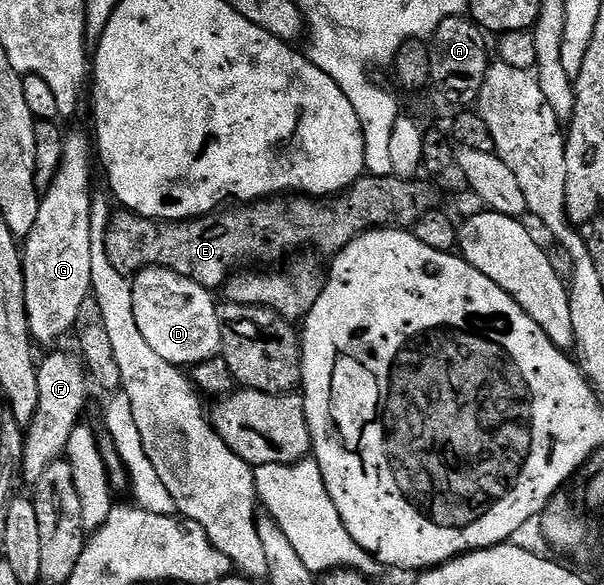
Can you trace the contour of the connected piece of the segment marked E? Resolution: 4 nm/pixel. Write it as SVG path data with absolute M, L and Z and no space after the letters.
M365 175L363 177L359 177L356 180L356 182L352 185L351 189L346 189L342 193L333 193L332 196L330 196L330 197L309 197L307 195L277 195L275 197L270 197L267 199L261 199L261 200L254 201L251 203L236 203L236 204L233 204L231 207L221 207L221 208L217 209L216 212L214 212L214 213L205 213L204 216L202 216L202 217L191 217L191 219L189 221L151 221L149 219L149 217L137 217L135 213L130 213L127 211L116 211L116 212L113 212L112 218L108 220L108 230L106 231L106 239L104 240L104 242L106 243L106 255L110 259L110 263L114 263L114 267L118 267L118 271L122 274L125 274L125 275L135 275L135 274L143 271L143 269L154 269L154 268L169 269L170 271L174 271L178 275L182 275L186 279L190 279L194 283L198 283L204 289L207 289L209 291L216 291L216 290L219 290L221 288L221 286L223 286L225 284L225 282L227 282L230 274L233 271L239 270L241 268L241 266L239 267L239 265L242 264L243 261L252 261L255 259L255 257L257 257L257 259L260 260L262 264L264 264L261 266L272 267L272 266L275 266L275 265L272 265L275 263L275 261L282 260L283 257L287 255L287 253L293 252L292 254L295 254L297 251L300 251L300 250L295 251L295 249L300 249L303 247L303 245L313 245L313 247L317 249L317 251L315 250L315 252L317 254L328 253L327 255L335 255L335 254L341 253L341 251L343 251L343 249L345 249L346 246L348 246L348 244L350 244L350 242L352 242L352 240L354 240L355 237L362 236L362 234L367 233L369 229L387 229L387 228L389 228L389 229L411 230L413 228L413 226L415 226L416 221L418 219L422 219L422 215L426 215L429 211L431 211L431 209L435 209L435 208L437 208L437 206L439 206L441 204L441 202L440 202L440 198L442 198L441 194L438 192L437 188L432 184L432 182L428 179L423 179L423 181L420 181L420 180L421 179L409 179L406 177L398 177L395 175L390 176L390 177L374 177L371 175Z

